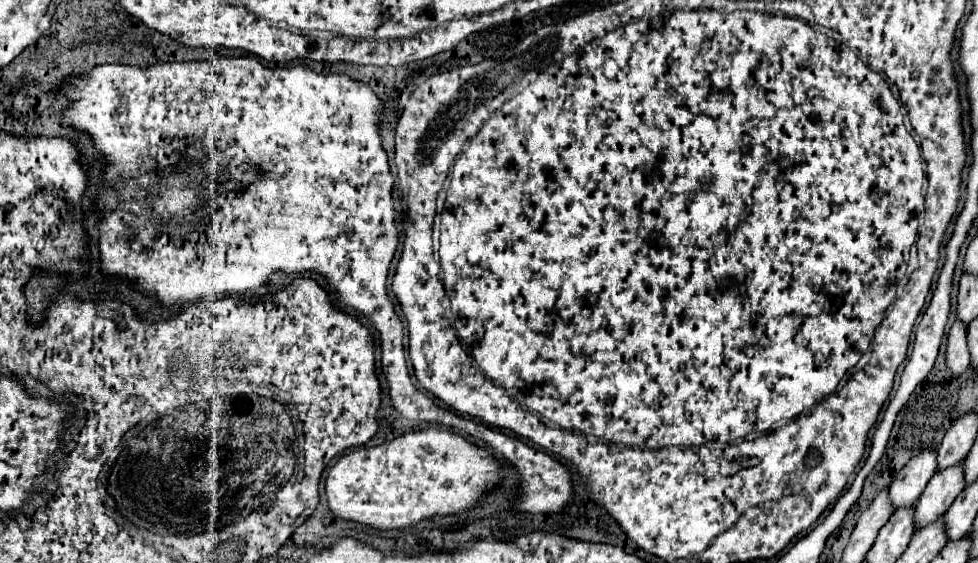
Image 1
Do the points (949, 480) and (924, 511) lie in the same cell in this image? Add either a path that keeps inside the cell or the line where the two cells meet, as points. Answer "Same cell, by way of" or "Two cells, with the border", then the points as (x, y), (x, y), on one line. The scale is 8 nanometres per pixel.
Same cell, by way of (933, 505)

